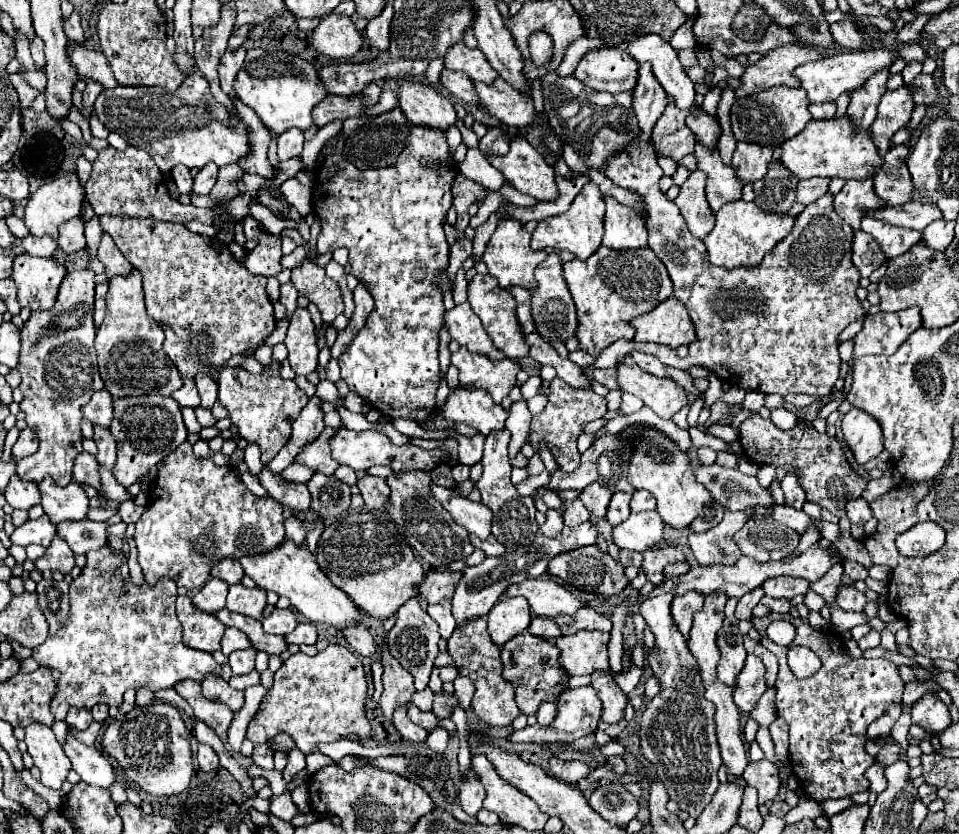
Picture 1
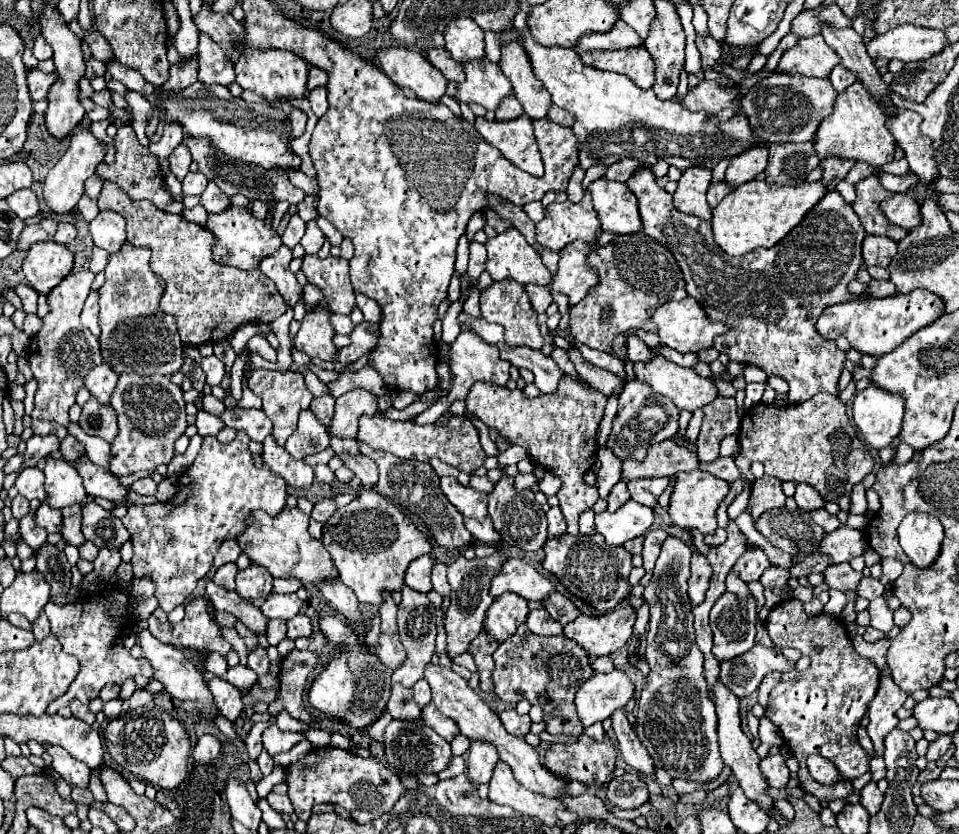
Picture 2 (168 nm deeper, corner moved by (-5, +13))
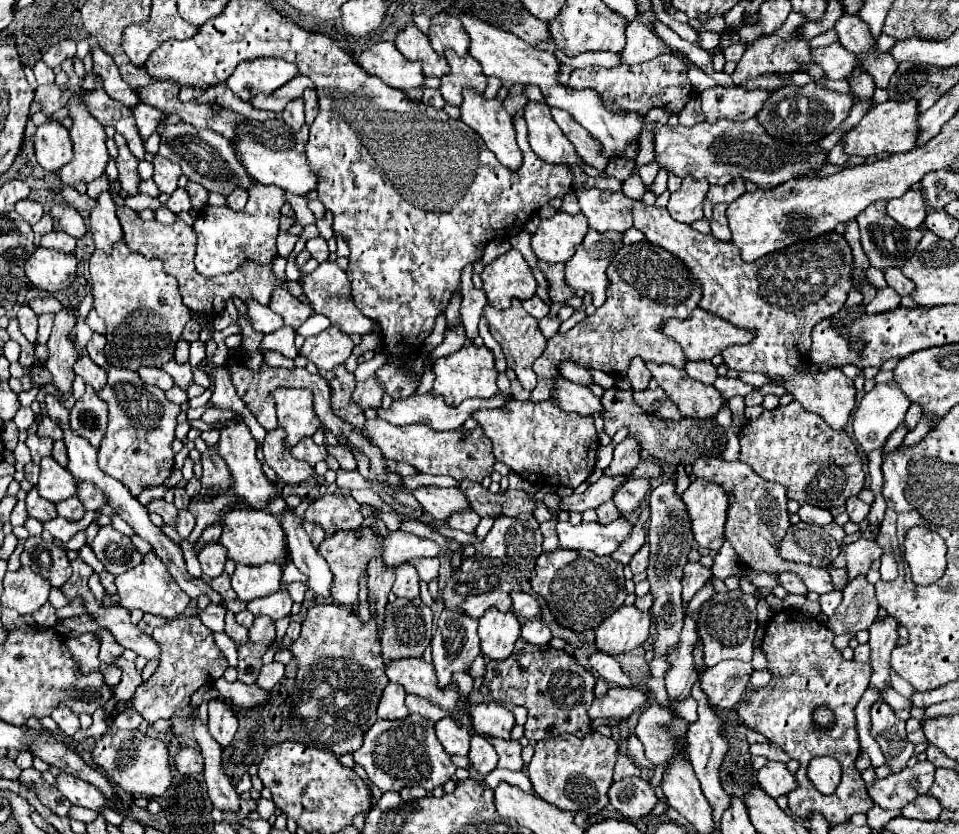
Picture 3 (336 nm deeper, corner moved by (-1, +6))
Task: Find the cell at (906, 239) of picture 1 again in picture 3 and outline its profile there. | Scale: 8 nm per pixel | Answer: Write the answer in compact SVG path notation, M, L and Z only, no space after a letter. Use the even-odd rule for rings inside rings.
M907 191L903 197L891 199L887 203L887 213L903 227L917 229L927 217L927 205L925 205L923 193L921 191Z

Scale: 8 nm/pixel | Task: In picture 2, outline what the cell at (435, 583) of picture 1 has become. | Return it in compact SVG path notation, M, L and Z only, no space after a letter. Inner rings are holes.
M419 556L417 560L413 560L405 574L405 586L413 588L417 592L431 592L433 590L431 570L435 566L433 562L435 562L433 556Z

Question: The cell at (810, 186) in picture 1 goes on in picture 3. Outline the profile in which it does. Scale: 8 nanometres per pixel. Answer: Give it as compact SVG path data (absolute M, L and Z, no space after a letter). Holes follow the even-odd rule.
M839 141L839 143L831 149L831 153L829 153L829 161L831 161L833 165L843 165L843 167L853 167L853 165L861 165L861 163L865 163L863 157L849 157L849 155L845 153L843 141Z

